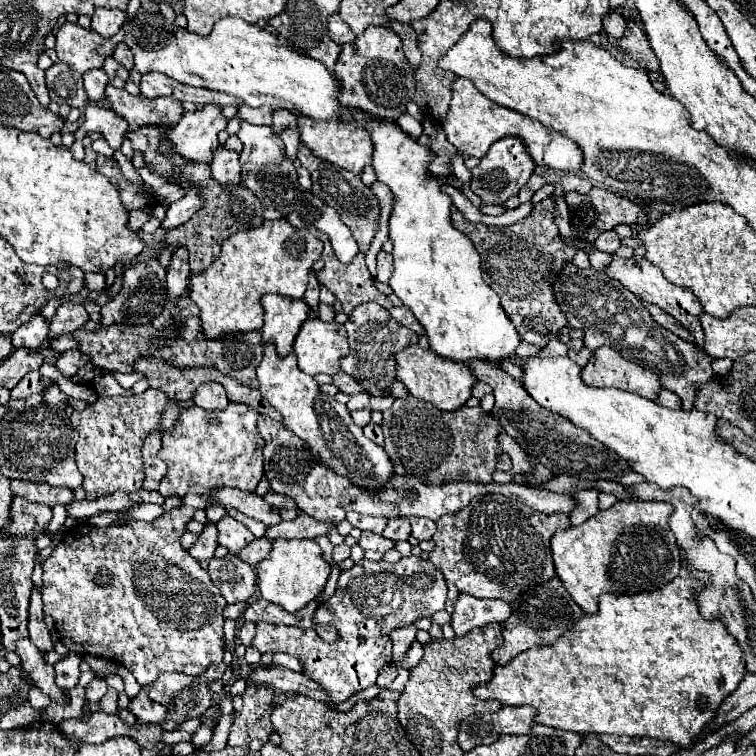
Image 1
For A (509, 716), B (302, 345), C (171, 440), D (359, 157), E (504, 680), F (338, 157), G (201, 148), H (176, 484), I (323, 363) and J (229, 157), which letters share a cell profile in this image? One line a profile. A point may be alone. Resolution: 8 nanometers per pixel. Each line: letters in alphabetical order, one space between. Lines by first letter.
A
B I
C H
D F
E
G
J

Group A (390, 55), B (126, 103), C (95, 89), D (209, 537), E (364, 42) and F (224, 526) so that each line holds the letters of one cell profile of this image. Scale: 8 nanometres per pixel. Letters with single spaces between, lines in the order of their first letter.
A E
B
C
D
F

